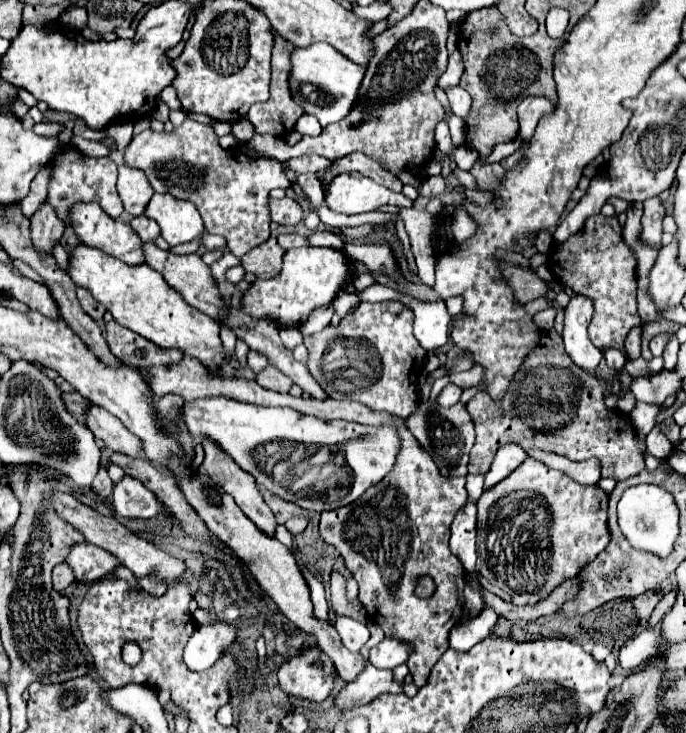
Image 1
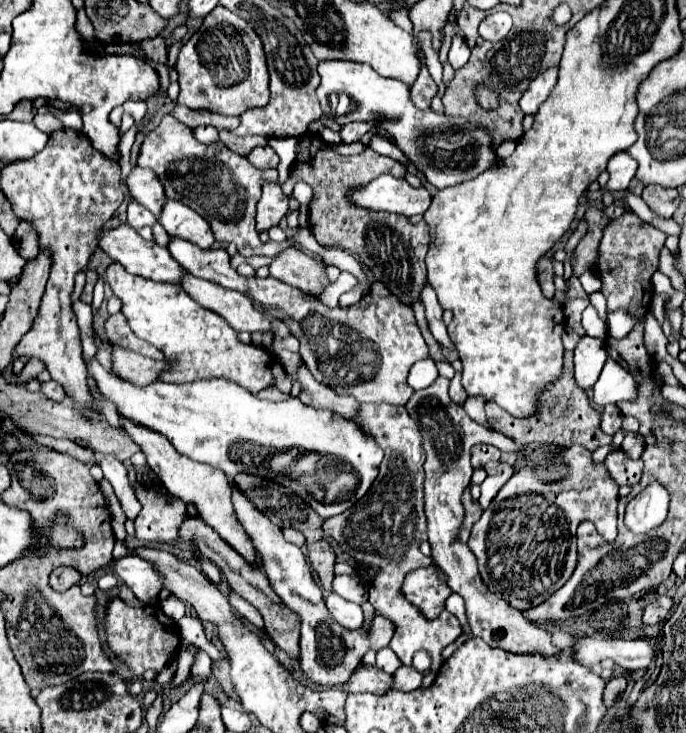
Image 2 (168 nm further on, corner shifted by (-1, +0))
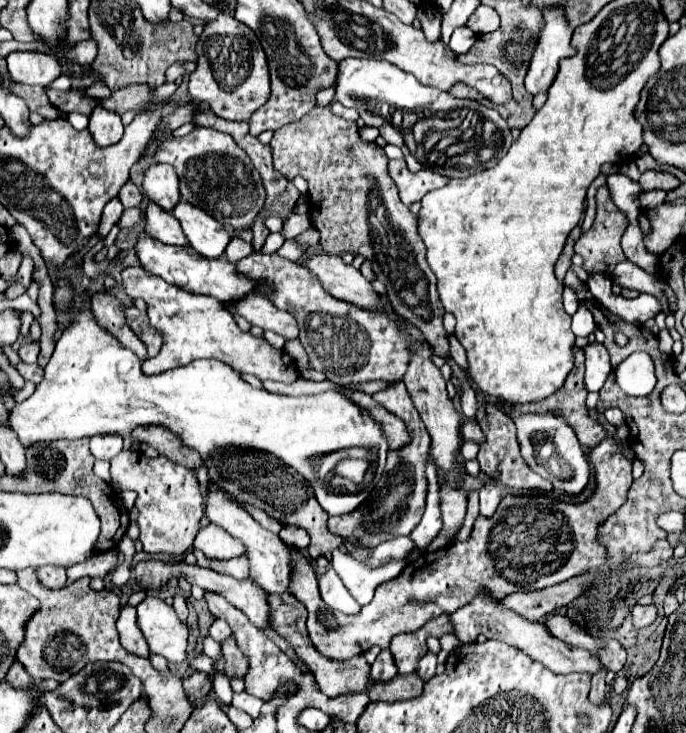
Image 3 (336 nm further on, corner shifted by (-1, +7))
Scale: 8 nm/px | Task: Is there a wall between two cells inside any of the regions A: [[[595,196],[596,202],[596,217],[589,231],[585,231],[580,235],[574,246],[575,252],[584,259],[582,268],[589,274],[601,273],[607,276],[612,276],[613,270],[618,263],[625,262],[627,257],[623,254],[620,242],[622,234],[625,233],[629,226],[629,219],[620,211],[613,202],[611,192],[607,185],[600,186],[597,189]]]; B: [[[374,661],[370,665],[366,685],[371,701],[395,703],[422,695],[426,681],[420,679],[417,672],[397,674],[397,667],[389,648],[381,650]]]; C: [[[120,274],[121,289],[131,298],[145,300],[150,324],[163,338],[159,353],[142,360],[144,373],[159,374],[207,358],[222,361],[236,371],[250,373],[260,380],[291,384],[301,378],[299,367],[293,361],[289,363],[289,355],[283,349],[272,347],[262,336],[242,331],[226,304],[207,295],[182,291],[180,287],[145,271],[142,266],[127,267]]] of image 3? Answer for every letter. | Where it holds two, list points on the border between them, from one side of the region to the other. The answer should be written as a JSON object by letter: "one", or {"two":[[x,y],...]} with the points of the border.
{"A":"one","B":{"two":[[398,674],[386,682],[372,683],[367,689]]},"C":"one"}

